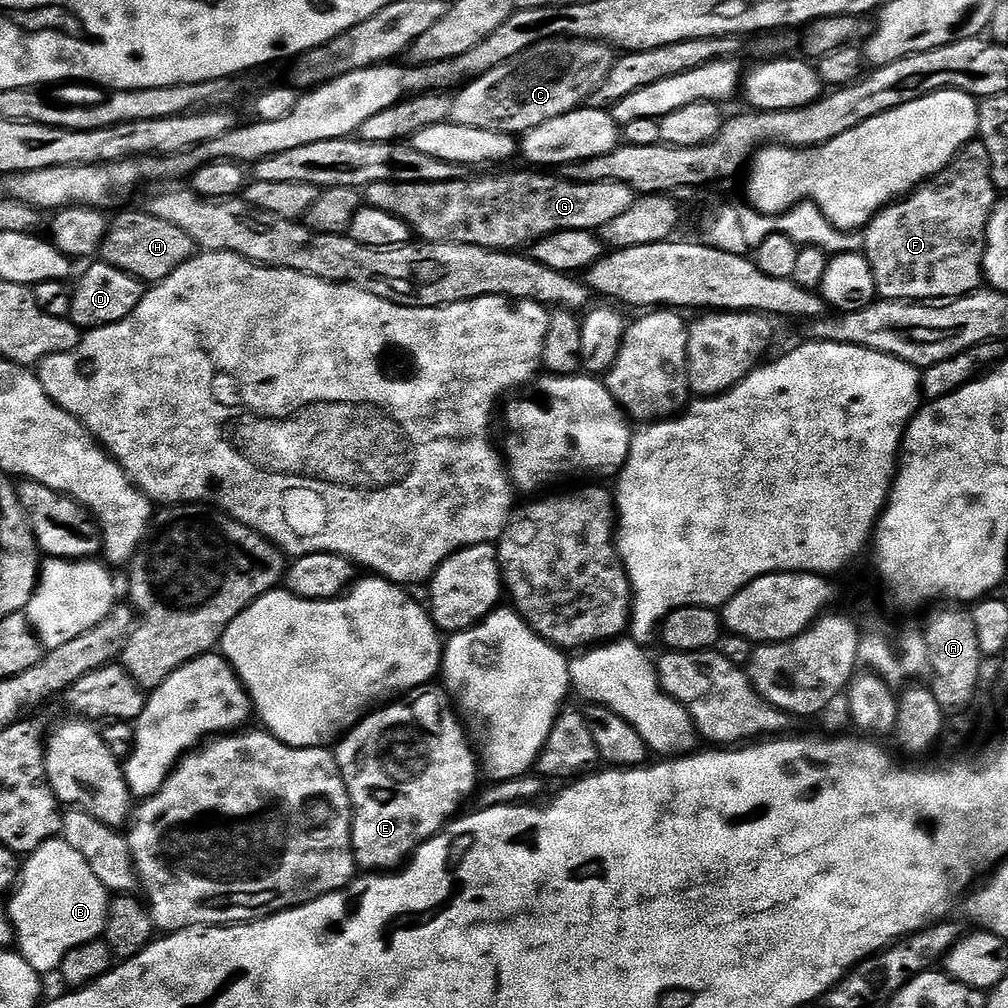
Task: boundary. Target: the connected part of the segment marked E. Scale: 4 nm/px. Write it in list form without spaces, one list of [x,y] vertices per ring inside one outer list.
[[[432,690],[421,691],[412,698],[417,700],[409,704],[392,702],[373,711],[335,745],[334,755],[352,803],[354,858],[365,873],[387,874],[407,865],[424,843],[448,827],[461,811],[459,808],[467,800],[469,803],[477,791],[478,757],[466,729],[458,719],[447,691],[428,691]]]

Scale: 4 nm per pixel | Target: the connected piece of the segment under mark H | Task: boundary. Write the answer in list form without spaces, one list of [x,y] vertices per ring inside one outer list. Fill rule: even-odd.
[[[140,210],[124,212],[109,223],[98,256],[103,263],[126,270],[126,274],[145,282],[155,282],[174,274],[174,270],[185,264],[196,251],[196,243],[186,230],[178,230],[178,226],[170,226],[170,222],[162,222],[162,218],[154,218],[147,210]]]

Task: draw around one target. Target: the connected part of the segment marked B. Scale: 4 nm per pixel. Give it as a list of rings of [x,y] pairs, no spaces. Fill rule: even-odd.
[[[63,838],[48,840],[27,853],[20,869],[20,883],[6,904],[14,944],[21,958],[41,974],[55,973],[62,958],[78,946],[99,940],[108,925],[110,893],[98,882],[86,858]]]

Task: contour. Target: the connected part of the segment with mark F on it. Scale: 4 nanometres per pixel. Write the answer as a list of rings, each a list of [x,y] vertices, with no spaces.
[[[977,138],[967,144],[937,176],[877,212],[862,229],[862,254],[870,262],[877,297],[881,300],[947,302],[980,289],[985,283],[984,251],[988,241],[988,223],[997,199],[998,189],[994,186],[988,151]]]

